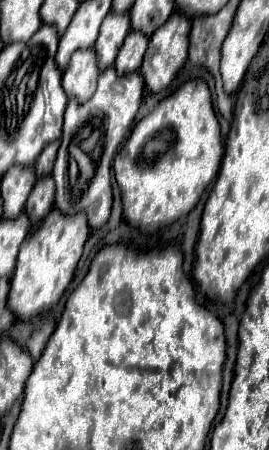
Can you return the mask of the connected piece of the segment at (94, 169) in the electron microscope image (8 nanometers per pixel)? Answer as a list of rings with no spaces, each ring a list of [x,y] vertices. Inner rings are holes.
[[[107,68],[105,72],[99,74],[99,84],[95,94],[83,106],[79,106],[75,98],[69,98],[65,110],[63,138],[53,168],[55,206],[63,214],[85,212],[91,230],[101,228],[109,220],[109,212],[113,204],[111,164],[119,146],[131,132],[133,120],[141,104],[141,96],[143,96],[143,78],[139,78],[139,72],[129,76],[117,76],[115,68]],[[75,146],[77,150],[83,150],[87,154],[87,160],[91,162],[87,170],[81,170],[81,166],[77,164]]]

